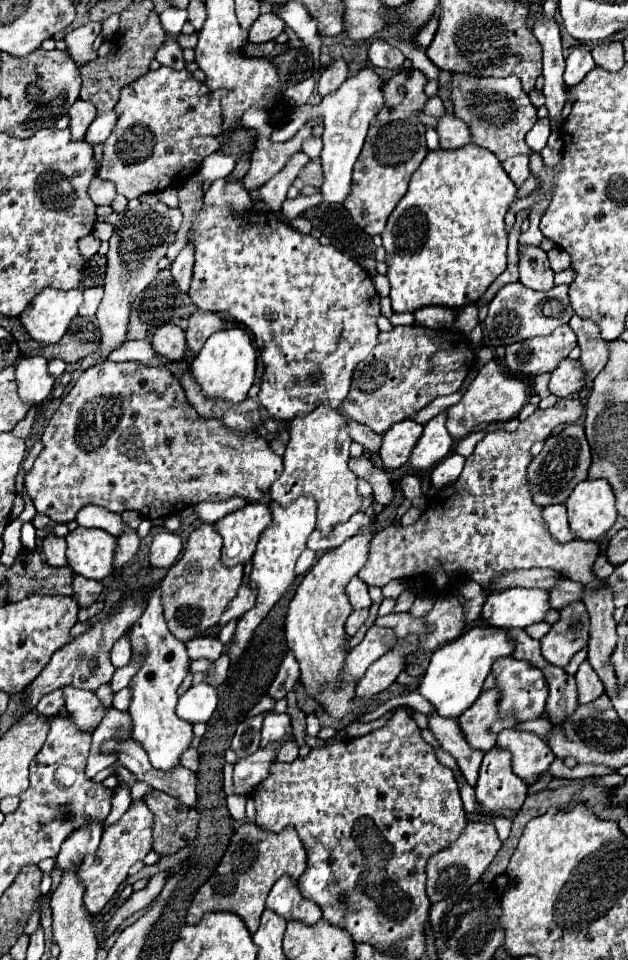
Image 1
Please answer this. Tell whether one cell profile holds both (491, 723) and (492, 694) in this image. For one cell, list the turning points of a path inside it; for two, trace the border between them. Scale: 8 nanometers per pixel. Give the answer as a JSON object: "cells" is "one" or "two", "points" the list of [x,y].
{"cells":"one","points":[[488,709]]}

